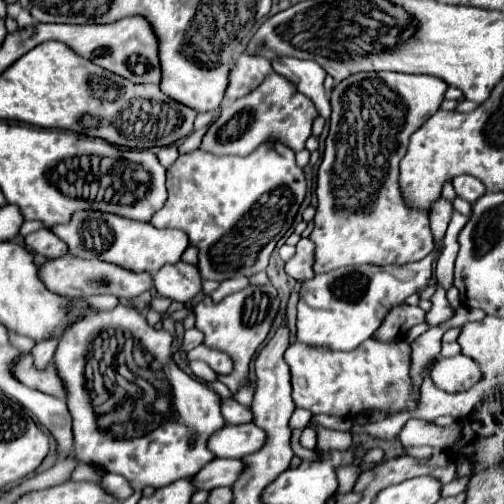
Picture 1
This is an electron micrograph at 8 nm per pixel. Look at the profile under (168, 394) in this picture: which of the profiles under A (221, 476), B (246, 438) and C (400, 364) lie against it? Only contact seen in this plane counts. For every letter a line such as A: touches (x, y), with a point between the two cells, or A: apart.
A: touches (201, 467)
B: touches (208, 438)
C: apart

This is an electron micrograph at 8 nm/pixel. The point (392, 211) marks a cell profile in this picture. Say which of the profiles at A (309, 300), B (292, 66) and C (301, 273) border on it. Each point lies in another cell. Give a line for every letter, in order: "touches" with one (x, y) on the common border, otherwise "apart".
A: touches (378, 265)
B: touches (330, 107)
C: touches (313, 255)

